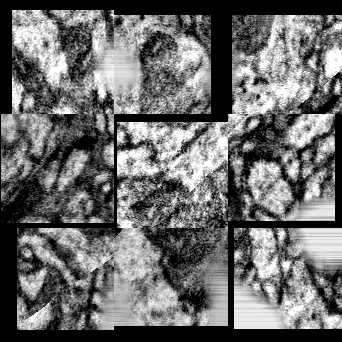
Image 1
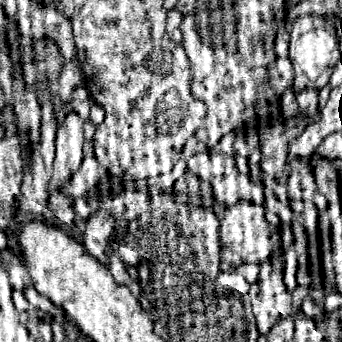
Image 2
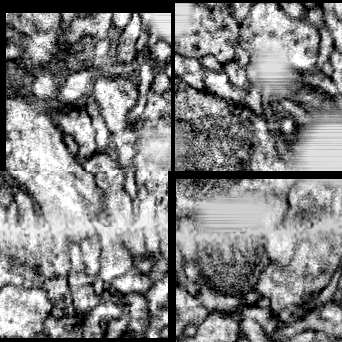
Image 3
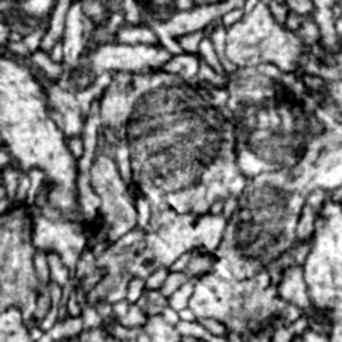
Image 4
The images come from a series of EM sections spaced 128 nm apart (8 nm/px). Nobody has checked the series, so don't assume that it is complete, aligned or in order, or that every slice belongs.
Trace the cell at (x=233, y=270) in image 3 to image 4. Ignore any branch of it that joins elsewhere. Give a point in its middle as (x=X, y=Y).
(x=202, y=264)

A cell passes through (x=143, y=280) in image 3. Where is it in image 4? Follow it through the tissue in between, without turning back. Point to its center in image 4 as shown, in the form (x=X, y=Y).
(x=170, y=148)

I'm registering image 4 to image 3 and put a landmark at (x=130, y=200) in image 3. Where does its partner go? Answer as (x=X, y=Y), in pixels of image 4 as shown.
(x=136, y=229)

